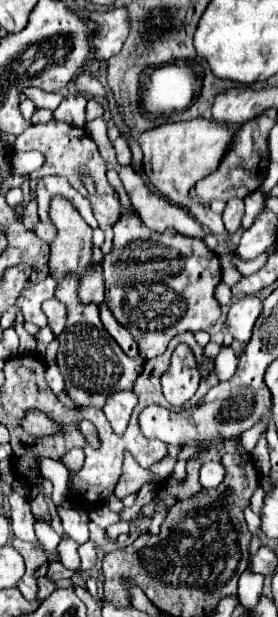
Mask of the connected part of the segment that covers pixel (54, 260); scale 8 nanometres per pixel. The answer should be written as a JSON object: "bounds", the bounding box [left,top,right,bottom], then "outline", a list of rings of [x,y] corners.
{"bounds":[49,195,91,279],"outline":[[[55,195],[49,207],[49,221],[57,227],[57,237],[49,245],[49,269],[57,279],[65,271],[85,271],[91,265],[91,227],[81,219],[75,207],[64,197]]]}

